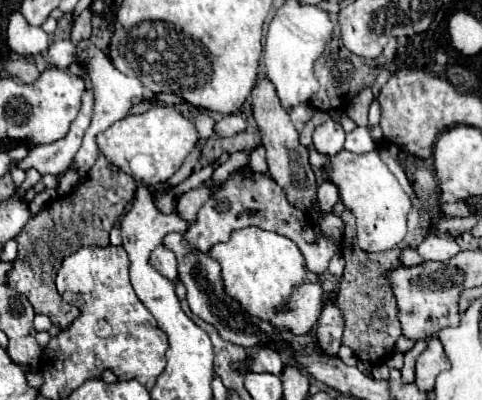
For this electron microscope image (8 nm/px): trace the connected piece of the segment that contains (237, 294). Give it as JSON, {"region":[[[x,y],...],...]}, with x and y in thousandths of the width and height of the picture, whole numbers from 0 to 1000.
{"region":[[[510,568],[485,578],[477,603],[444,613],[436,638],[461,663],[469,733],[519,788],[577,823],[598,823],[610,838],[635,838],[651,823],[668,778],[668,708],[660,688],[631,663],[627,633],[610,603],[539,568]]]}

